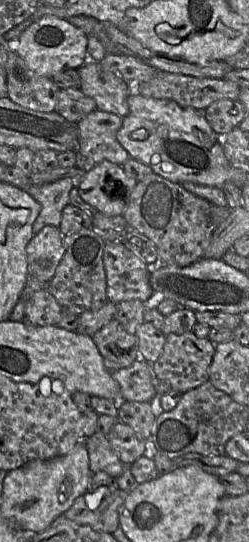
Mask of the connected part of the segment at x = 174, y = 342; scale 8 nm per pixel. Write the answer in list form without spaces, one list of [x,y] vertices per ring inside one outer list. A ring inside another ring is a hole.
[[[192,332],[168,334],[161,355],[151,364],[154,376],[169,389],[186,393],[209,381],[214,353],[215,344],[208,338],[199,338]]]

